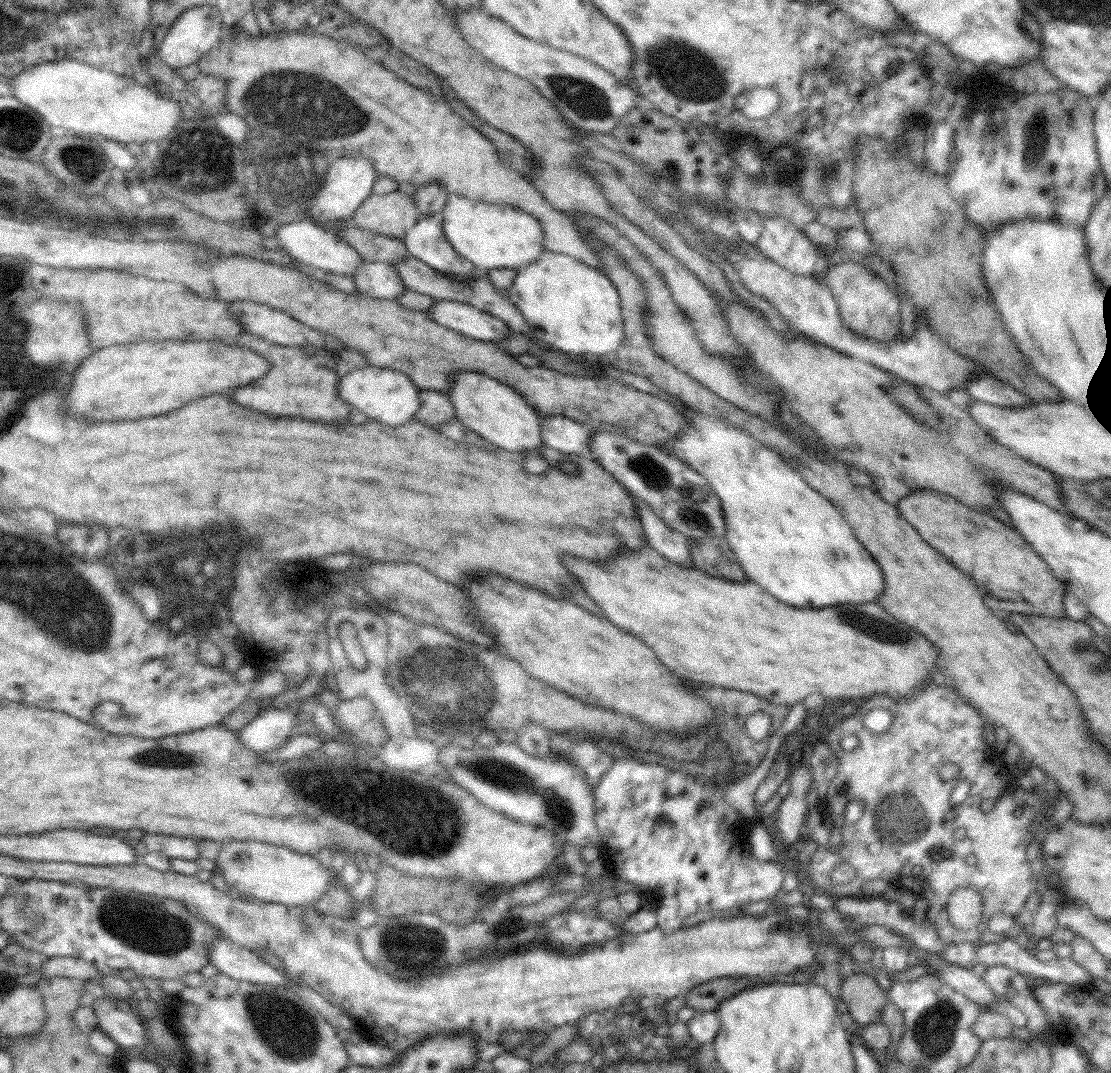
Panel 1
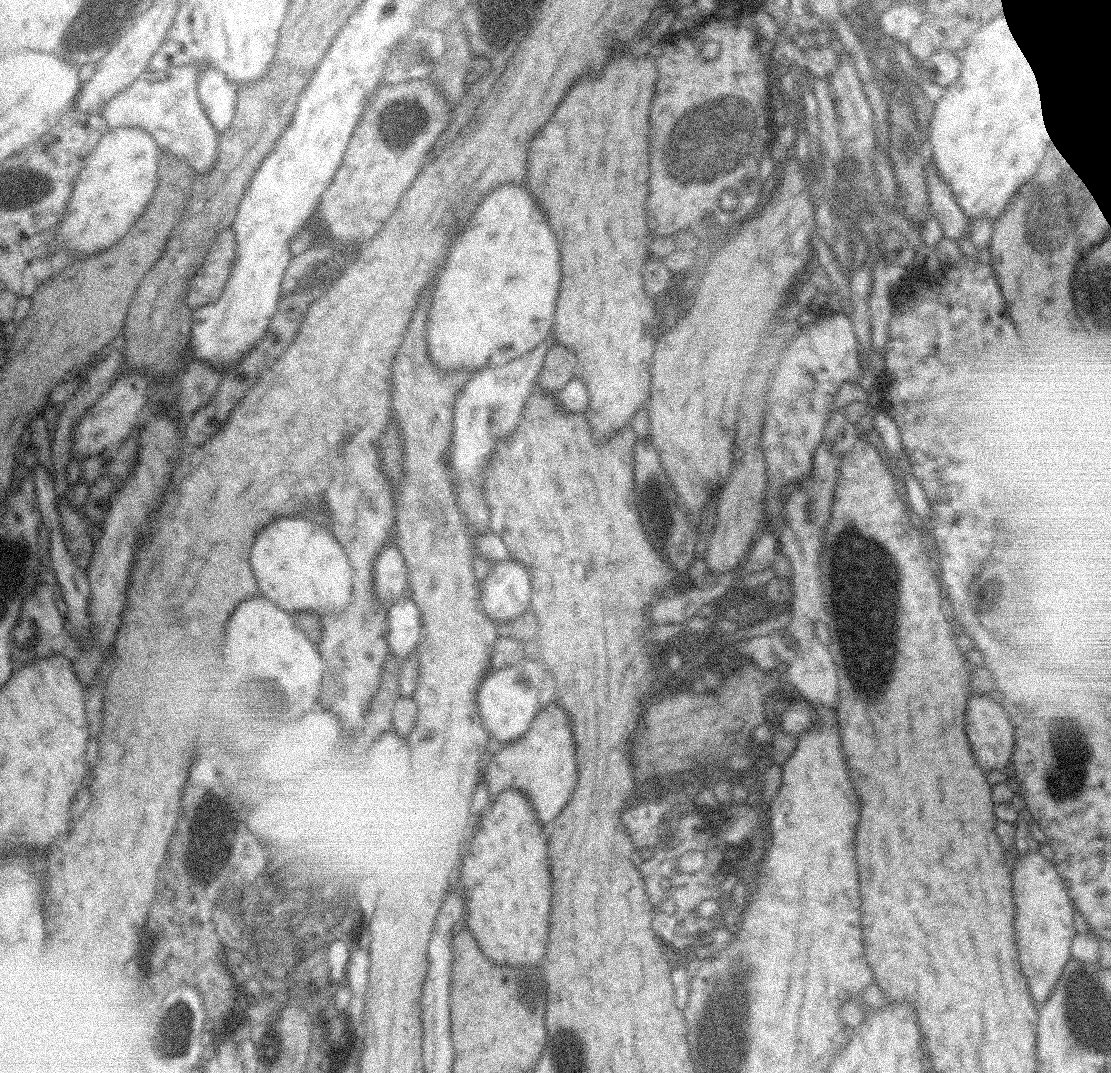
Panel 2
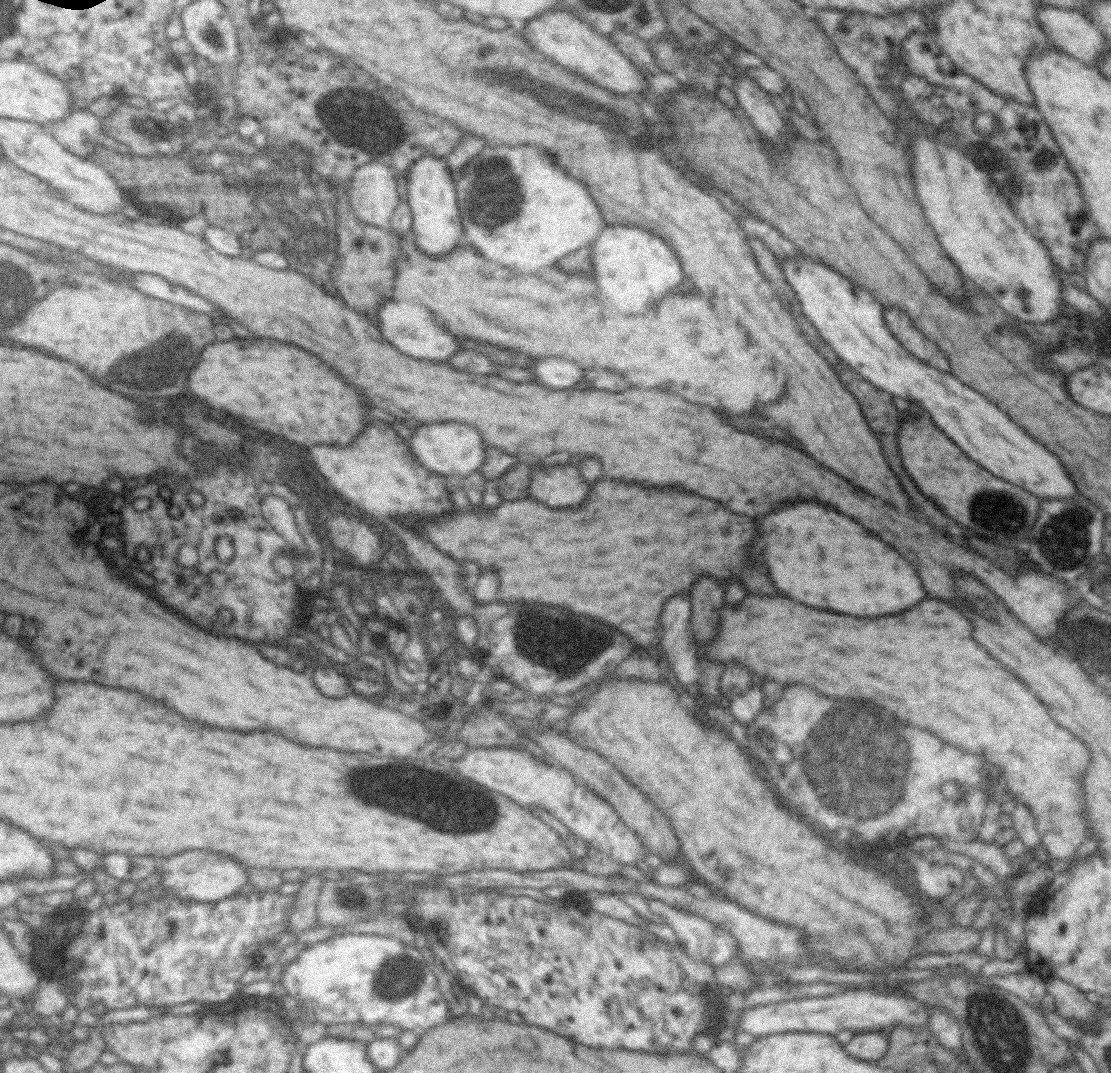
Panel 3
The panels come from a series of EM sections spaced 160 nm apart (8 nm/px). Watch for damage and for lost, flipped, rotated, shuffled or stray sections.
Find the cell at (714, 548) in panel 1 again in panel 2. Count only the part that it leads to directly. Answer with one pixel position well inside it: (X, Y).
(558, 366)

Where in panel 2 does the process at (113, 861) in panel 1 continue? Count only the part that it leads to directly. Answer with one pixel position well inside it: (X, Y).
(1044, 926)

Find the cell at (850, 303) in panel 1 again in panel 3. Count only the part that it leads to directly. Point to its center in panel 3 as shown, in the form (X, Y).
(912, 339)

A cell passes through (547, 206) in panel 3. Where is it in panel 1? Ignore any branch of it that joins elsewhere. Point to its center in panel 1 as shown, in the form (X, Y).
(490, 236)

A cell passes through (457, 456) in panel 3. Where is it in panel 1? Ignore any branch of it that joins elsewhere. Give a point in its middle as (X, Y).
(388, 396)

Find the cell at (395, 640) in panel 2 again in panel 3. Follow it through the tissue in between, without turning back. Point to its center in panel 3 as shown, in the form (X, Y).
(561, 374)

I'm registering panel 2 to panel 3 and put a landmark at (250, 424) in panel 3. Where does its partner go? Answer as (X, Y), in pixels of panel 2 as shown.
(544, 872)

